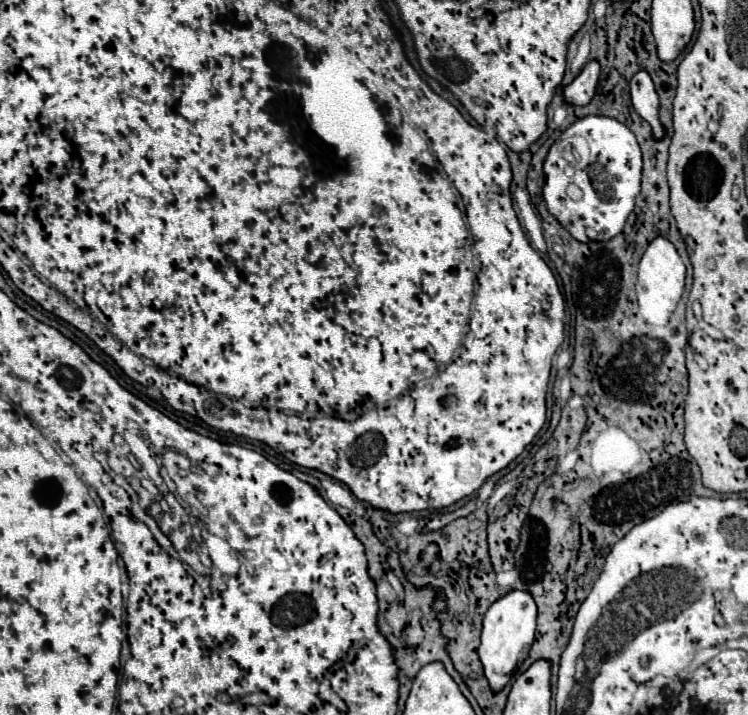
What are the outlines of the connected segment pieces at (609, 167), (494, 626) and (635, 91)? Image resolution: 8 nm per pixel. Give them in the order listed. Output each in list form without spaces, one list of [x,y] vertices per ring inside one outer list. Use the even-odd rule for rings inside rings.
[[[584,116],[568,126],[562,136],[582,136],[590,146],[590,164],[584,170],[576,170],[574,176],[566,174],[564,158],[552,150],[544,162],[546,182],[542,186],[548,212],[578,240],[578,242],[604,242],[622,232],[628,214],[634,210],[634,198],[640,192],[640,174],[643,158],[636,136],[618,120],[610,116]],[[568,184],[576,184],[582,190],[580,200],[572,200],[566,194]]]
[[[512,590],[500,600],[488,608],[484,616],[484,628],[482,628],[482,640],[478,648],[478,656],[484,668],[484,676],[488,680],[488,686],[494,694],[504,690],[504,686],[512,680],[510,676],[516,672],[518,664],[528,658],[530,646],[534,642],[534,628],[536,628],[536,604],[528,592]]]
[[[640,70],[638,74],[632,76],[632,104],[634,110],[652,126],[658,128],[662,126],[658,120],[658,94],[654,88],[654,82],[646,70]]]

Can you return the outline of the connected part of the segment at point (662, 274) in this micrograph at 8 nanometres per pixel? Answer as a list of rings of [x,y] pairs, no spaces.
[[[656,236],[648,244],[648,248],[640,260],[640,266],[638,266],[636,296],[638,296],[638,306],[640,306],[642,316],[666,322],[682,298],[684,278],[686,278],[686,266],[682,262],[682,258],[678,256],[674,244],[664,236]]]

